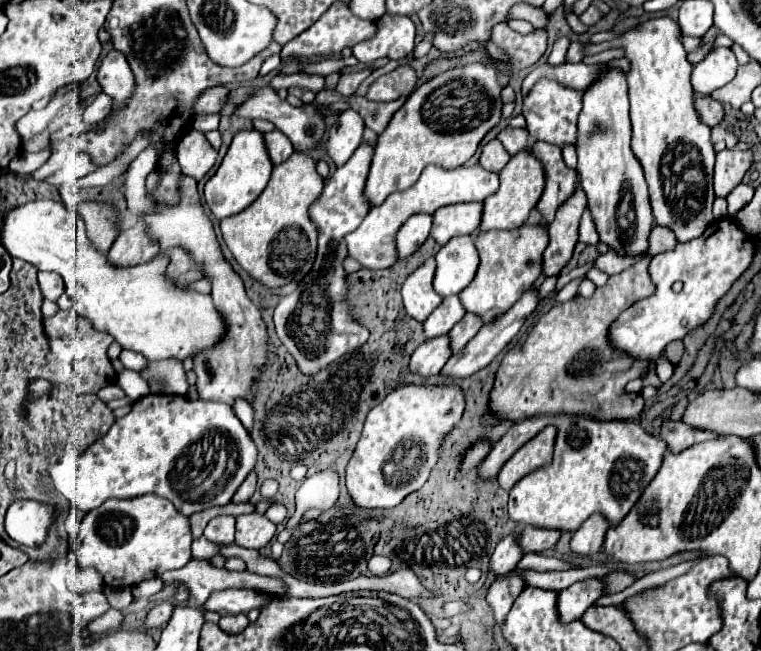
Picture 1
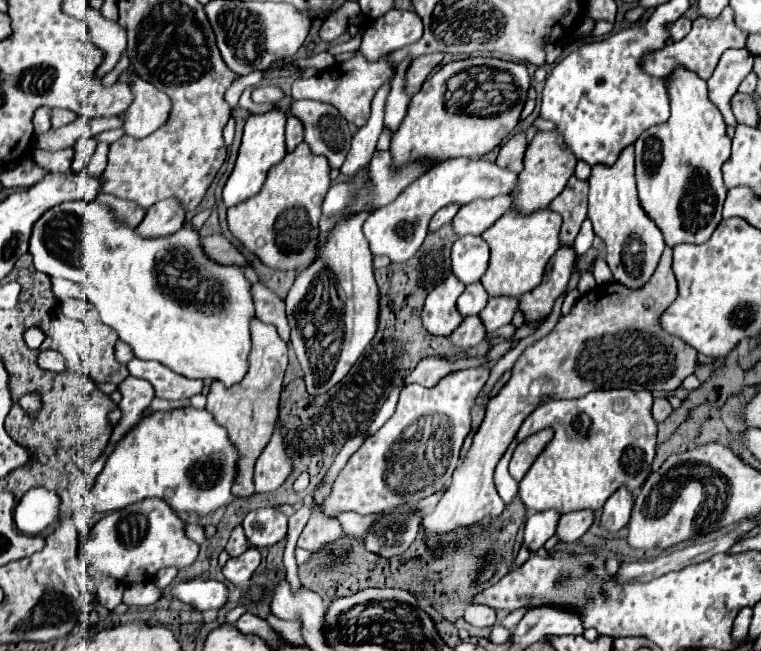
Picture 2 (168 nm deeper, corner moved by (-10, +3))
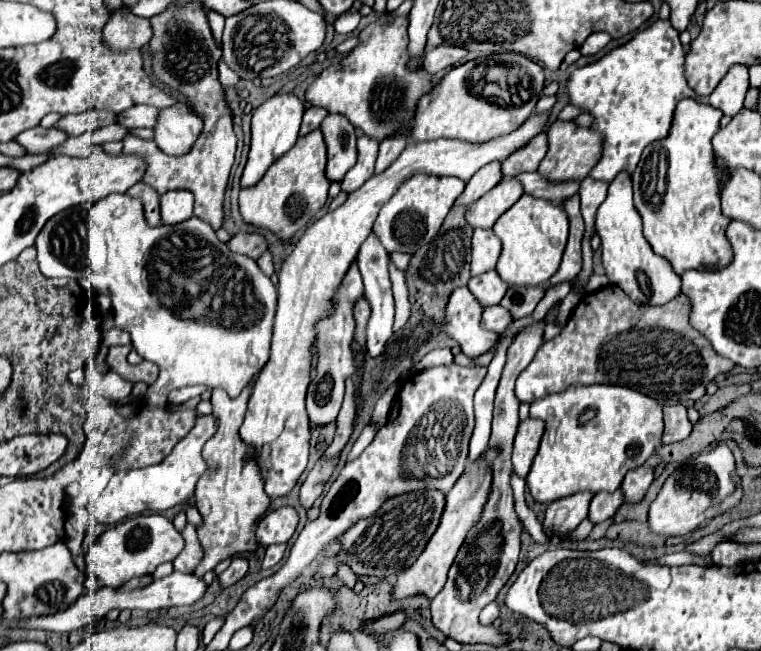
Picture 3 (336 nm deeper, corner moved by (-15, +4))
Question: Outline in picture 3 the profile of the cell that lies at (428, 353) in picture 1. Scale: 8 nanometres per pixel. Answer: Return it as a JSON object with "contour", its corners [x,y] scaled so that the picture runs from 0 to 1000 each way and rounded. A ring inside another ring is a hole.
{"contour":[[[649,469],[649,472],[639,472],[636,481],[633,481],[633,502],[641,505],[641,508],[649,508],[649,512],[660,512],[668,499],[673,496],[668,478],[662,478],[662,472],[657,469]]]}

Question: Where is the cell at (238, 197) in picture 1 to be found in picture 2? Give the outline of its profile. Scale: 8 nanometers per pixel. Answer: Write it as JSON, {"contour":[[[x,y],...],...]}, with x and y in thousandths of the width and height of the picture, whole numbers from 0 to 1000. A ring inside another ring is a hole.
{"contour":[[[361,163],[359,169],[346,172],[346,175],[330,175],[325,181],[319,218],[317,218],[317,227],[314,227],[309,258],[306,258],[301,276],[293,289],[293,310],[298,316],[309,316],[309,313],[335,301],[343,292],[353,258],[372,246],[372,240],[377,237],[375,233],[375,187],[377,187],[377,172],[367,163]]]}

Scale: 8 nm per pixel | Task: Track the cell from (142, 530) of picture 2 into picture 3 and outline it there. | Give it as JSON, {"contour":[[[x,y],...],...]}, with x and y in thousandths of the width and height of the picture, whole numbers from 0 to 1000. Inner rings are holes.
{"contour":[[[197,788],[197,791],[168,794],[158,806],[137,816],[129,834],[124,834],[121,843],[116,840],[110,862],[113,862],[113,877],[126,883],[137,899],[158,902],[160,896],[176,886],[200,883],[210,865],[229,862],[239,843],[242,843],[242,825],[237,822],[237,816],[231,816],[226,800],[221,800],[210,788]]]}

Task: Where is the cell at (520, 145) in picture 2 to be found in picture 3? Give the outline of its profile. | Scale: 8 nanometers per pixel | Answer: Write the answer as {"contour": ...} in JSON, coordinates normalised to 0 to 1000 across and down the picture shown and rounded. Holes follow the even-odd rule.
{"contour":[[[710,204],[702,214],[696,214],[689,226],[675,232],[668,244],[660,247],[660,266],[665,272],[673,272],[673,269],[681,269],[689,263],[704,263],[710,247],[715,244],[717,232],[720,232],[717,207]]]}

